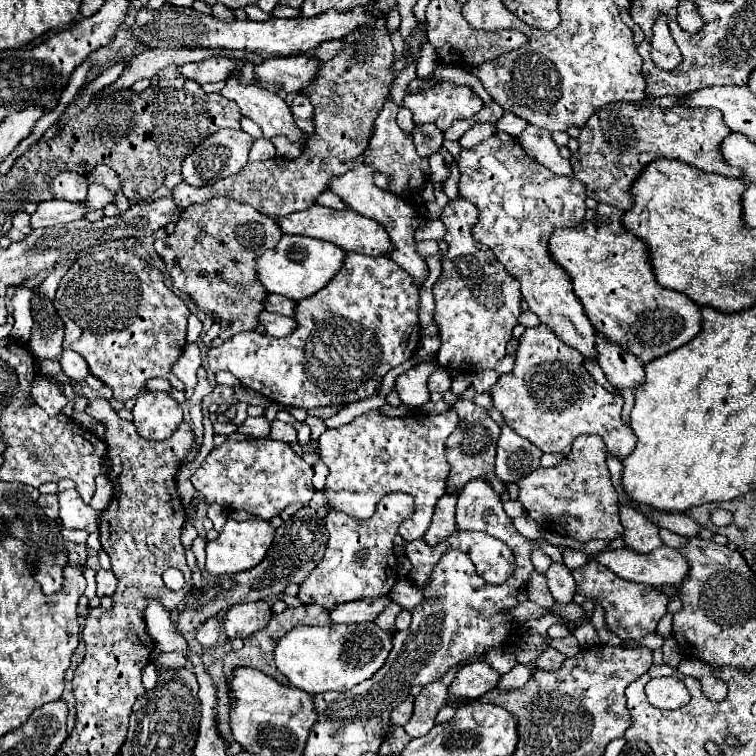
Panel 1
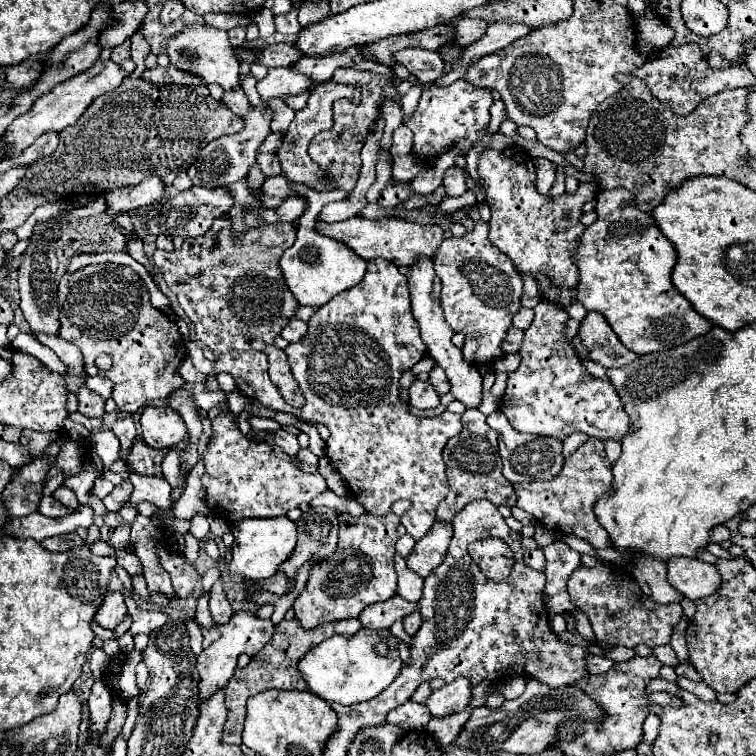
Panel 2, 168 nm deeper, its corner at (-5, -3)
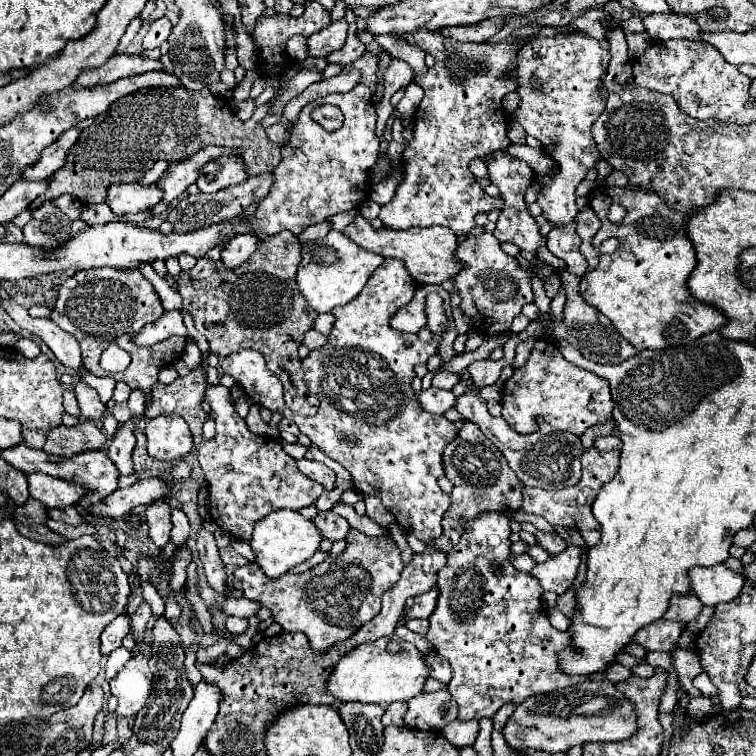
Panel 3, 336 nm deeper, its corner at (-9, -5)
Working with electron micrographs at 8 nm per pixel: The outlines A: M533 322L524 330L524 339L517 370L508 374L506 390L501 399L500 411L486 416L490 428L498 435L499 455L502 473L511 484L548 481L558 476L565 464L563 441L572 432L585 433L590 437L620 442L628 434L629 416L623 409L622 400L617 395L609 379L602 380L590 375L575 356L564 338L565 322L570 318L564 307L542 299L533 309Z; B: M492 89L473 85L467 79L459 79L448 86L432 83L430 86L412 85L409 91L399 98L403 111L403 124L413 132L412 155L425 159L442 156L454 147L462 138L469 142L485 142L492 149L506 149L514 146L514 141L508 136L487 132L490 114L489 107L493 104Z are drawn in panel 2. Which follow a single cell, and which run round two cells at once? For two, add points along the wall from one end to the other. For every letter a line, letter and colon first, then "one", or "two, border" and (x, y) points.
A: two, border (500, 410), (509, 423), (518, 431), (551, 435), (561, 441)
B: two, border (424, 86), (420, 92), (416, 109), (405, 123)

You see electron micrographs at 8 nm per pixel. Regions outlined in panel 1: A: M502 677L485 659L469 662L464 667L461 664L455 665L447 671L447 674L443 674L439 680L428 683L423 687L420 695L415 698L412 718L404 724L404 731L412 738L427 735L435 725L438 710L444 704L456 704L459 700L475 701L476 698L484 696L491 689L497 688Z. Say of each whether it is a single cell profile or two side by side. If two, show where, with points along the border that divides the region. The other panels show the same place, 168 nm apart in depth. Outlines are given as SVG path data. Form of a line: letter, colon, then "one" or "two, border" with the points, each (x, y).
A: two, border (461, 666), (456, 671), (447, 688), (448, 695), (444, 700), (445, 703)

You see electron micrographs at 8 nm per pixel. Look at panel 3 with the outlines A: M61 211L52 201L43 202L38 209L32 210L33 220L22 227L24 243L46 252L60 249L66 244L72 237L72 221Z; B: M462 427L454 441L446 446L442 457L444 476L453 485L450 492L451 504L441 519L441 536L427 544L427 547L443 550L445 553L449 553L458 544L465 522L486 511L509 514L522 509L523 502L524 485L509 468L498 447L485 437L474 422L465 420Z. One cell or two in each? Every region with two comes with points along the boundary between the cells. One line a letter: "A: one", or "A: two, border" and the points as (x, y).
A: one
B: one

